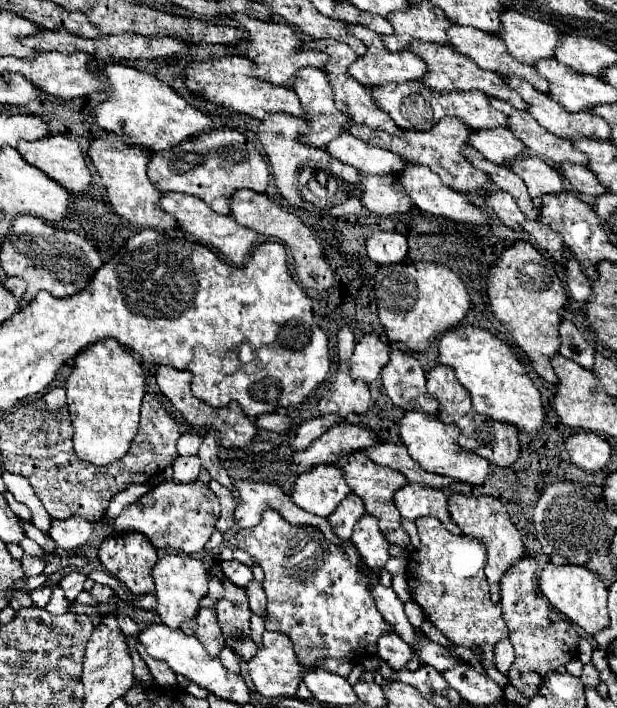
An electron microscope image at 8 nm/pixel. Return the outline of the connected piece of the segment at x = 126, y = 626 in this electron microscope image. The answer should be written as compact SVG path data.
M118 614L118 618L120 618L120 628L122 628L128 636L140 636L140 628L138 628L138 624L136 624L132 618L128 618L128 616L124 616L124 614Z

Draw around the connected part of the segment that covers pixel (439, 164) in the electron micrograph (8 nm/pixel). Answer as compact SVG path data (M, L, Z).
M442 118L442 122L438 122L434 128L424 130L424 132L412 132L412 130L404 130L404 134L400 136L392 136L388 132L380 132L380 130L370 130L366 126L358 126L352 124L352 132L354 136L362 138L364 142L370 142L374 146L386 148L390 152L402 154L406 160L416 162L416 164L424 164L428 166L432 172L436 172L442 178L442 184L456 190L456 192L464 192L464 194L482 194L488 190L490 186L490 178L488 174L484 174L482 170L476 170L470 160L464 156L464 148L468 148L468 138L474 132L468 124L464 124L460 118Z

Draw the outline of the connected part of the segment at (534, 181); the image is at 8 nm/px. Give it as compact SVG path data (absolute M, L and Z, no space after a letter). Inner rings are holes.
M534 156L520 158L520 162L514 162L510 170L514 170L516 174L520 174L520 178L524 178L530 198L538 198L546 194L556 196L566 192L566 184L564 184L566 180L560 174L560 170L556 166L546 164L540 158L534 158Z

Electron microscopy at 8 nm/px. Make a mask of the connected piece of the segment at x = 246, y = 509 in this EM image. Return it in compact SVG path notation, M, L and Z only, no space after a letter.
M234 480L234 482L236 482L236 488L238 488L238 492L240 492L240 498L242 498L242 504L236 506L234 518L236 518L236 524L240 524L242 528L252 528L252 526L256 526L256 524L260 522L264 510L276 510L276 512L280 512L280 514L282 514L290 524L294 524L294 526L314 526L314 528L318 528L318 530L326 536L328 542L332 542L332 544L336 544L336 546L340 546L340 548L350 548L350 546L354 546L352 542L344 542L344 540L340 540L340 538L336 536L336 532L334 532L332 524L328 522L328 518L322 518L322 516L316 516L316 514L310 514L310 512L302 510L300 506L296 506L296 502L294 502L286 492L282 492L282 488L278 488L278 486L274 486L274 484L250 482L250 480L246 480L246 482L244 482L244 480Z

